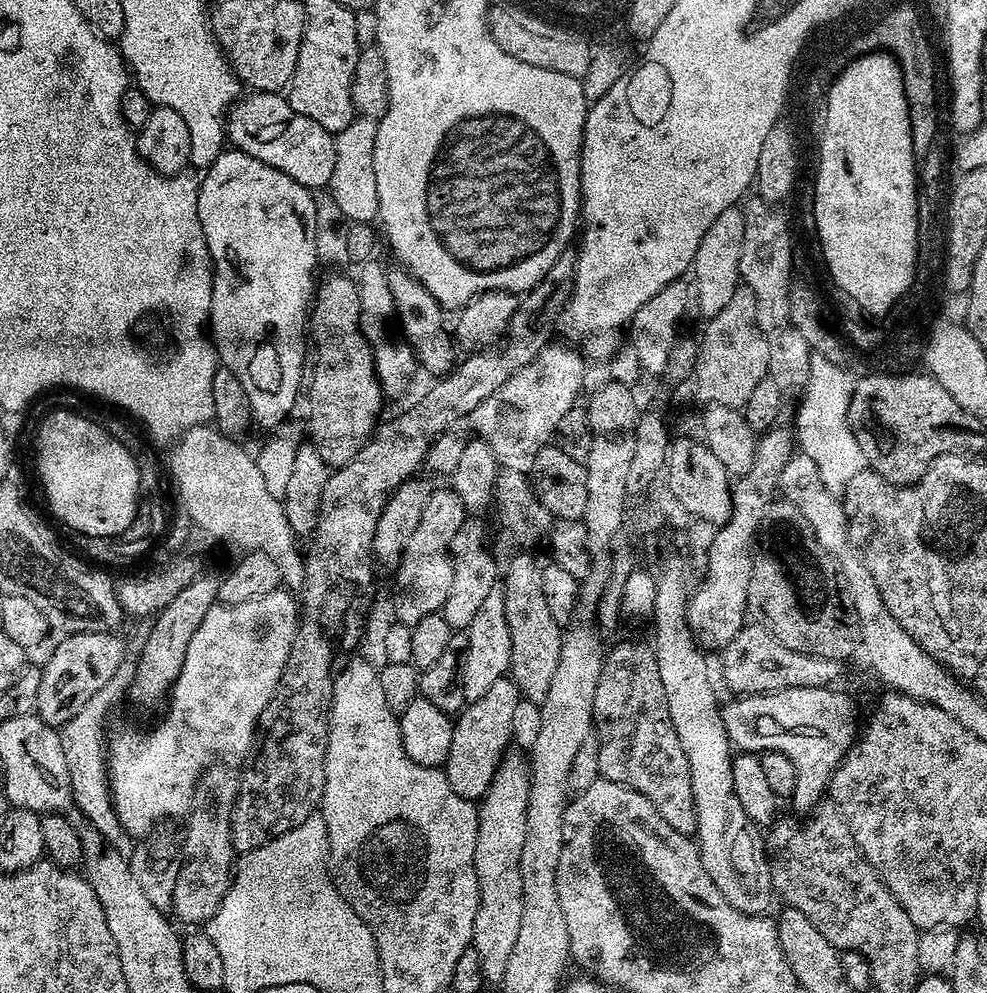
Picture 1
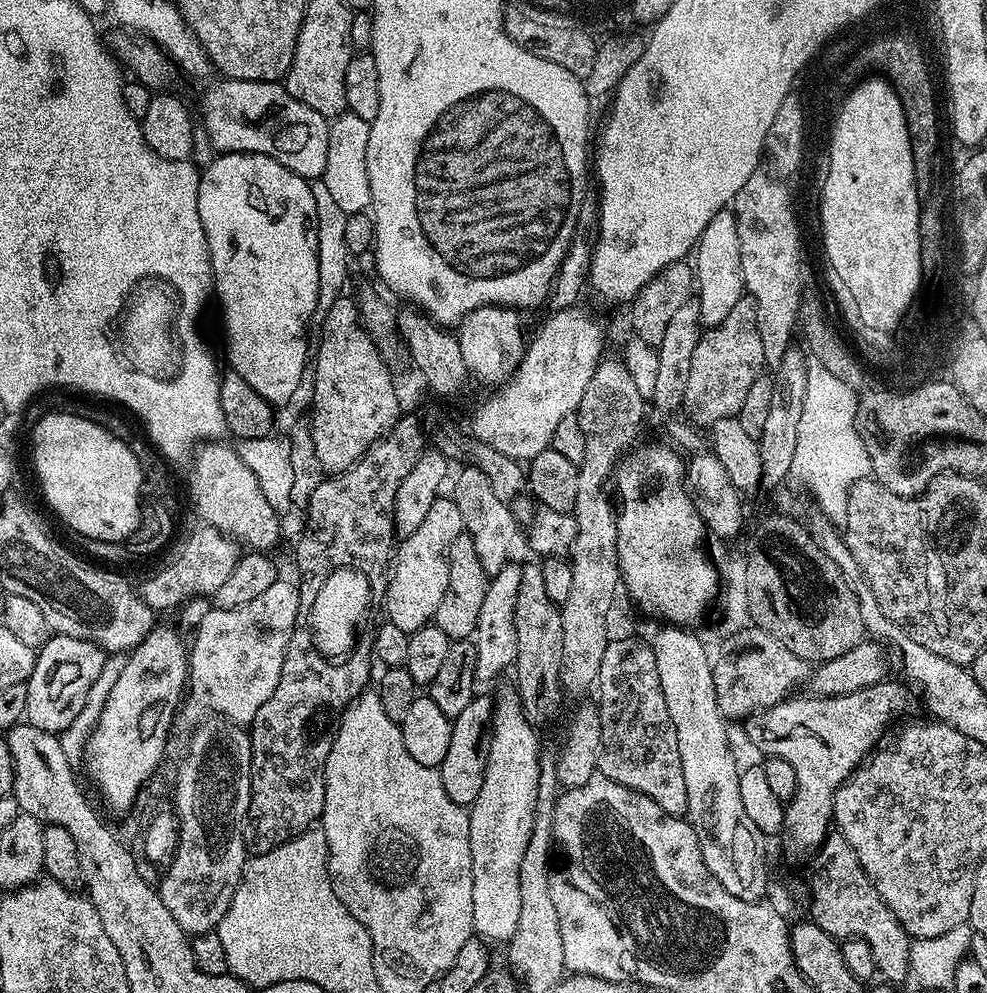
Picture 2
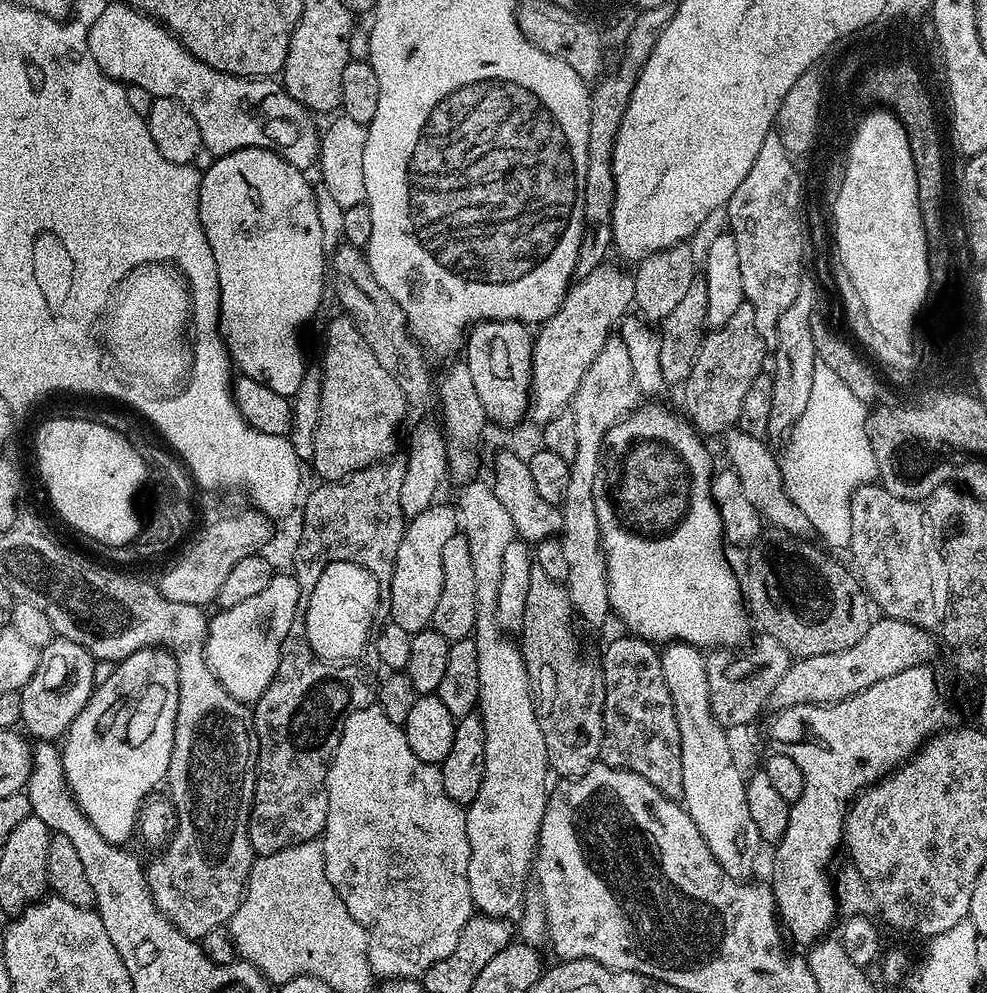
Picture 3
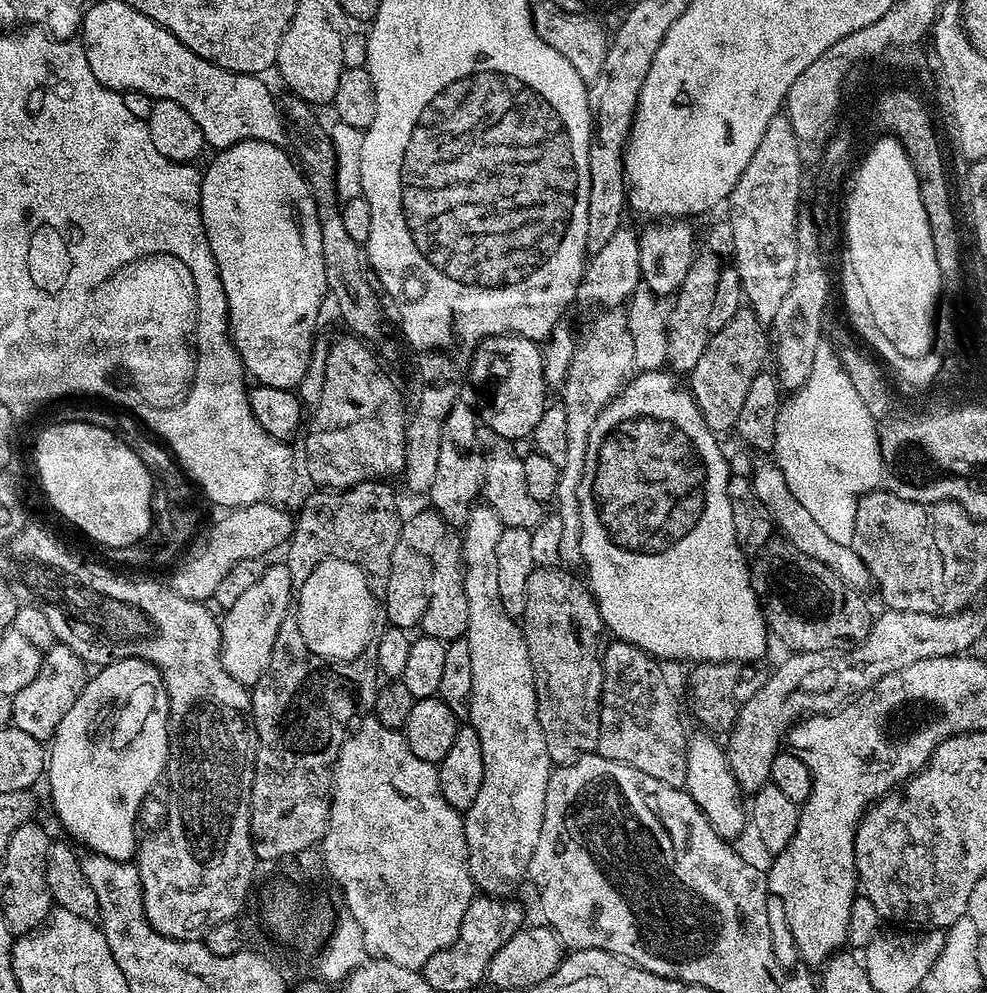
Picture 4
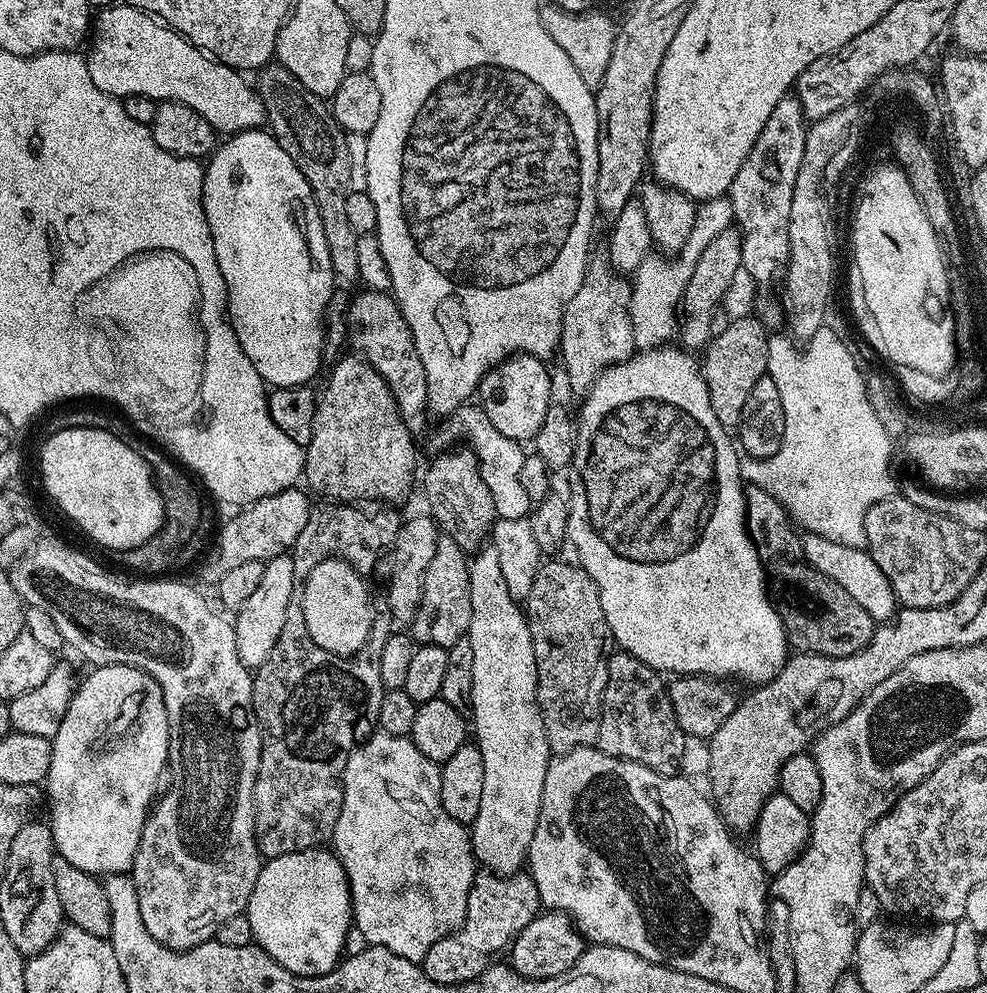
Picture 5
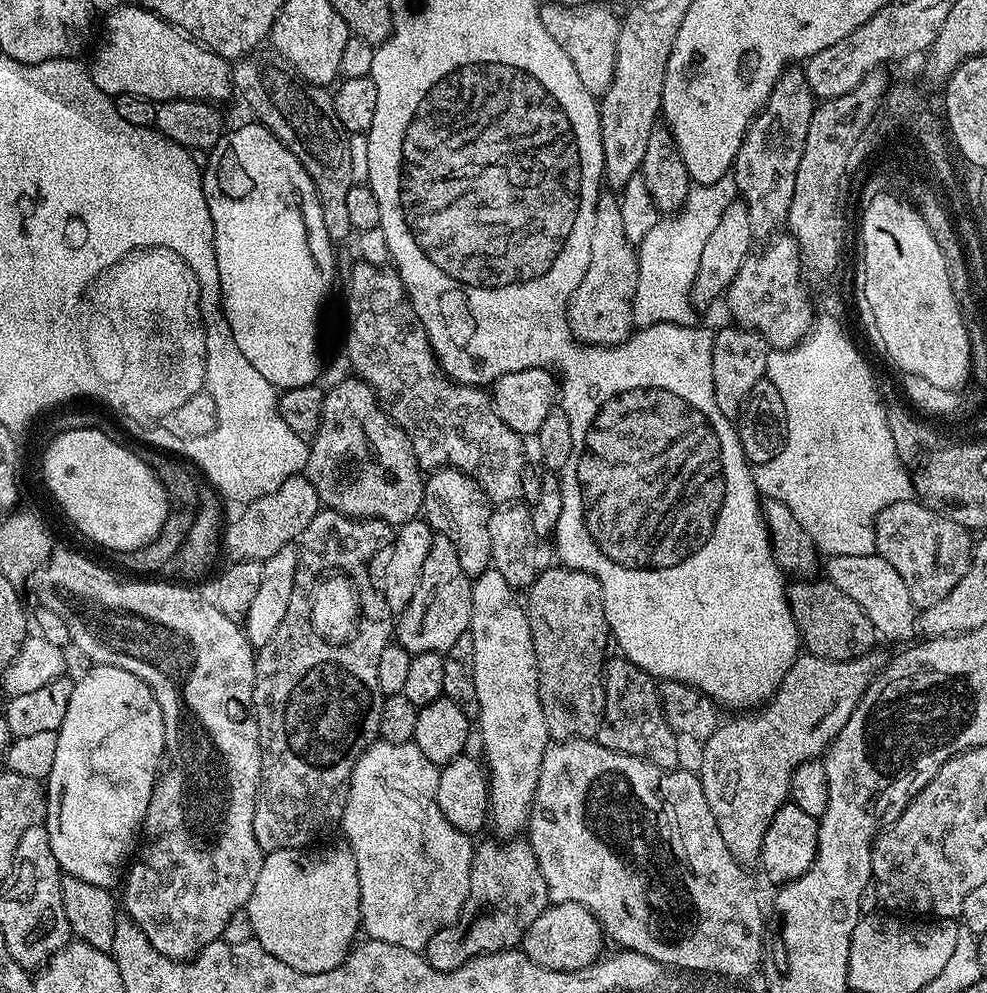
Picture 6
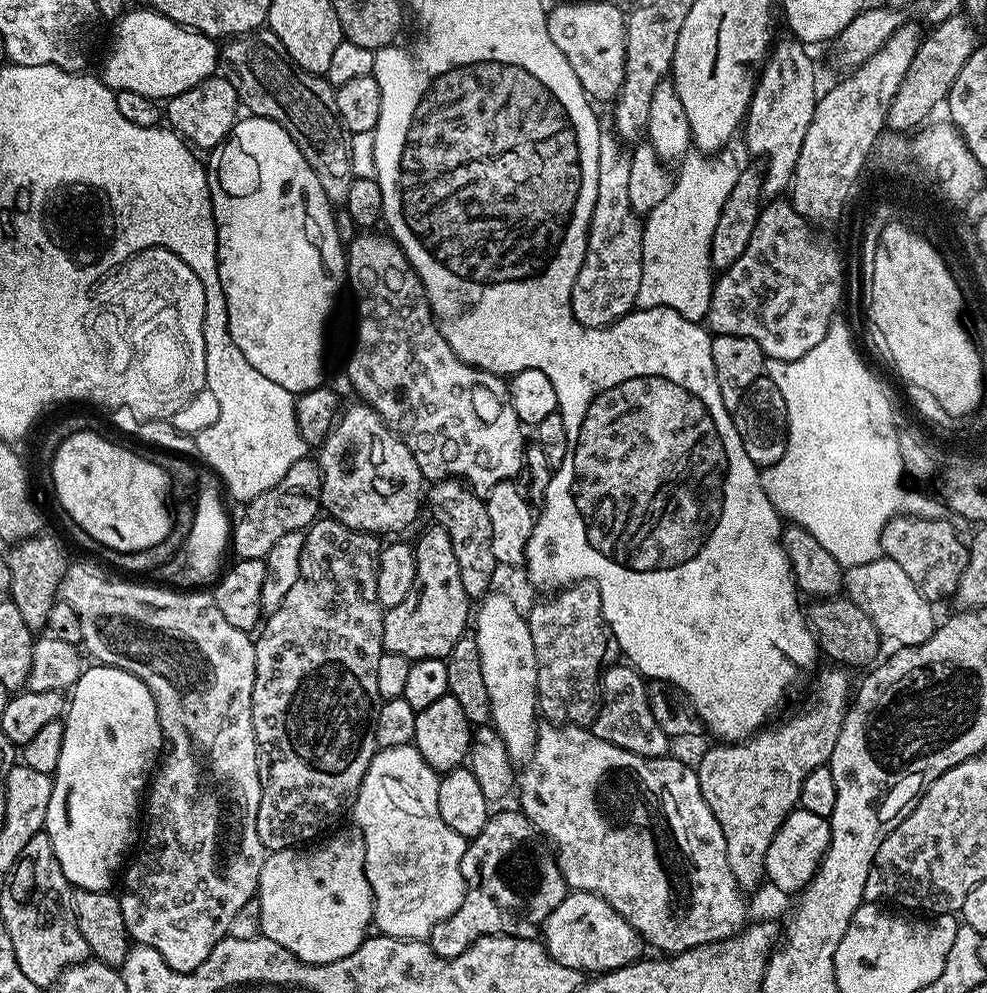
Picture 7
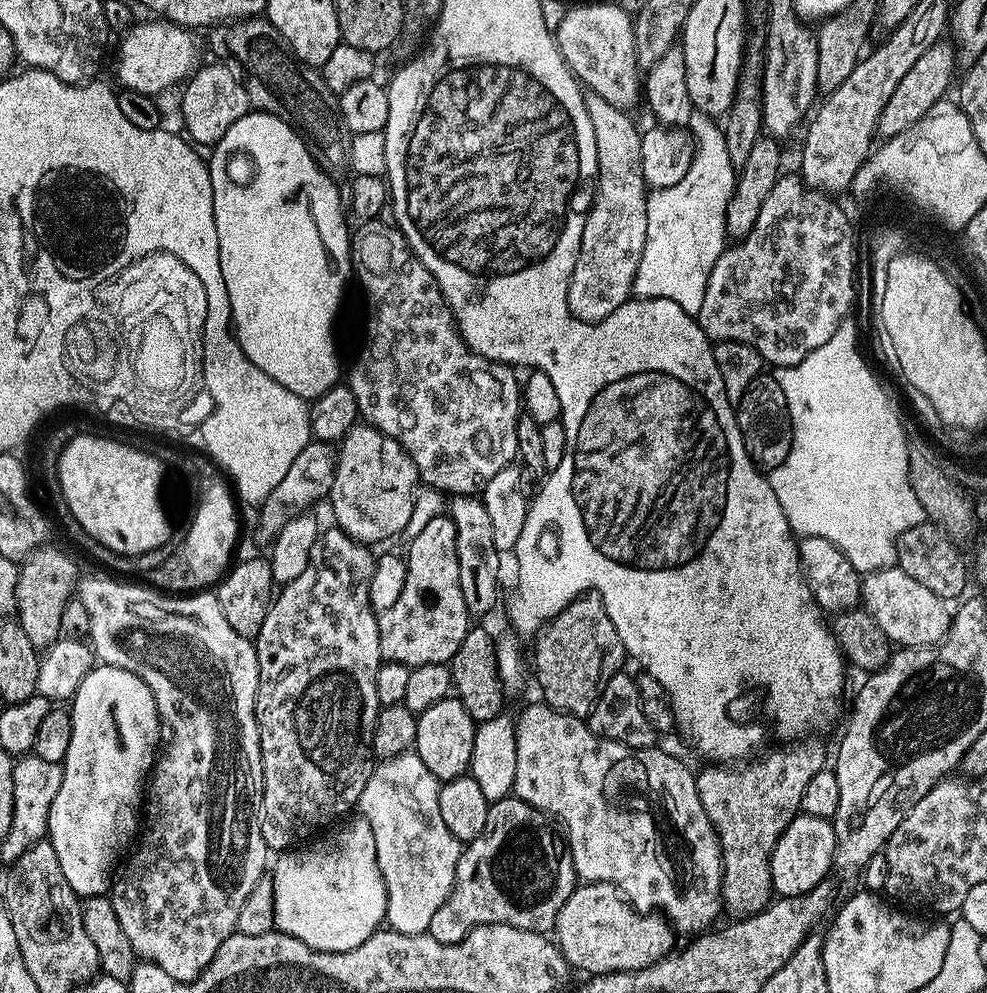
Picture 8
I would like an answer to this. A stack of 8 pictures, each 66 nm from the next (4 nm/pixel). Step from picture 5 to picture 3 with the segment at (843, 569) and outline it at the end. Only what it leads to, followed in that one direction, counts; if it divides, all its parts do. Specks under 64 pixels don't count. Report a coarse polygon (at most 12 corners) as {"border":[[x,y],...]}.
{"border":[[761,437],[723,440],[761,521],[811,537],[810,518],[784,489],[780,461]]}

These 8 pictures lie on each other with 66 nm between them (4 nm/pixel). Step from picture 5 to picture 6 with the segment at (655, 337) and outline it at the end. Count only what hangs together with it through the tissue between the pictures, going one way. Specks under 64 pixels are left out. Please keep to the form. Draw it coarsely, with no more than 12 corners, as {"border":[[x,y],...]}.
{"border":[[731,175],[689,191],[638,245],[637,329],[692,326],[694,276]]}

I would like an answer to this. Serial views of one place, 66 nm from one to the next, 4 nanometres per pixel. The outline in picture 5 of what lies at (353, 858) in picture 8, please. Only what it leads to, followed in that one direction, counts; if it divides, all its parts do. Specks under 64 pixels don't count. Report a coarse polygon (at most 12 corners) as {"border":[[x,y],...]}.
{"border":[[324,846],[265,859],[246,915],[295,976],[330,974],[354,924]]}

